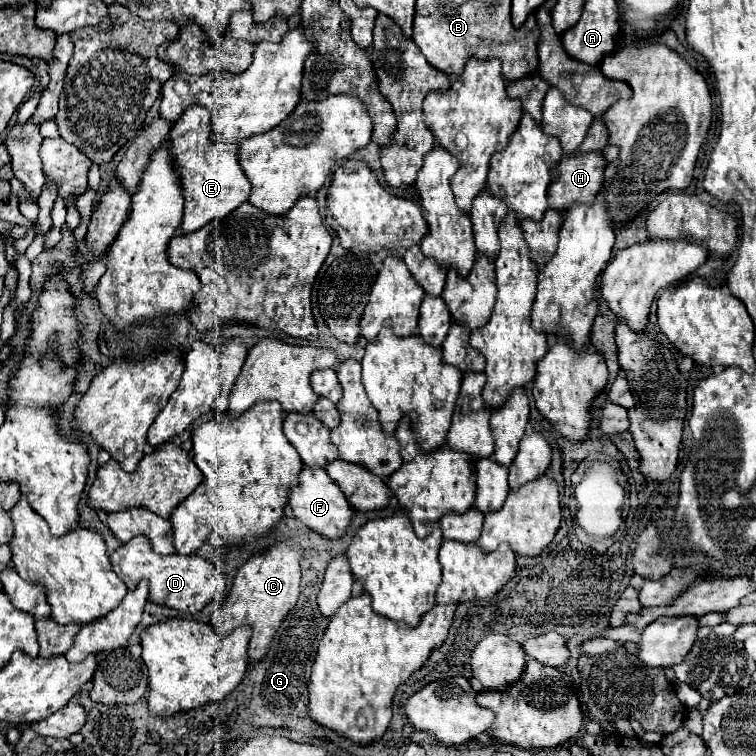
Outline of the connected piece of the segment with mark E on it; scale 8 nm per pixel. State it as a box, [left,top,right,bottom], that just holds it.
[169,106,251,234]

